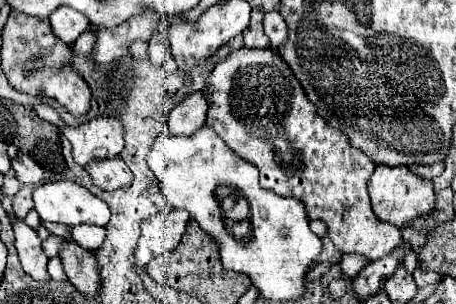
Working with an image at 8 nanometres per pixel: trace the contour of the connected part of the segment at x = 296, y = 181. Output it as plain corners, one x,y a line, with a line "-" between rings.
274,47
266,49
240,49
232,51
222,63
214,67
208,79
204,97
208,101
206,125
244,161
250,161
260,169
260,183
266,189
282,197
300,199
310,219
320,219
328,225
328,233
334,239
334,245
342,253
362,253
370,259
378,259
392,251
400,243
400,231
378,219
370,205
368,179
372,177
376,165
360,149
352,147
346,135
326,123
316,111
316,107
306,99
306,93
288,67
288,63
278,55

